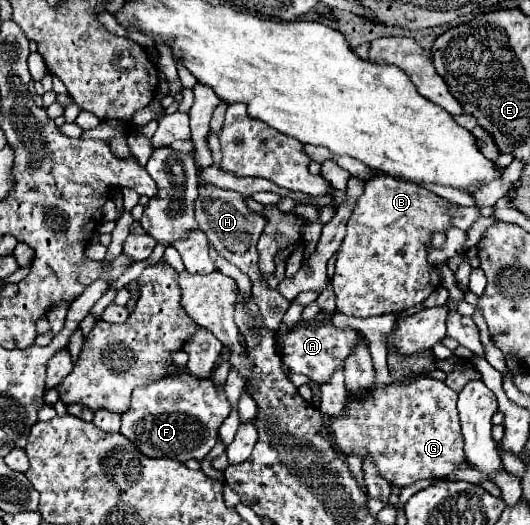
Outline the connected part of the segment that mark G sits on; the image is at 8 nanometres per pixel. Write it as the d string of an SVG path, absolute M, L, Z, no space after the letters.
M406 374L388 384L374 382L374 386L362 394L348 394L346 410L342 416L330 416L326 430L336 450L346 458L370 458L378 474L390 486L398 488L420 480L446 478L466 464L456 392L442 380L426 374Z

